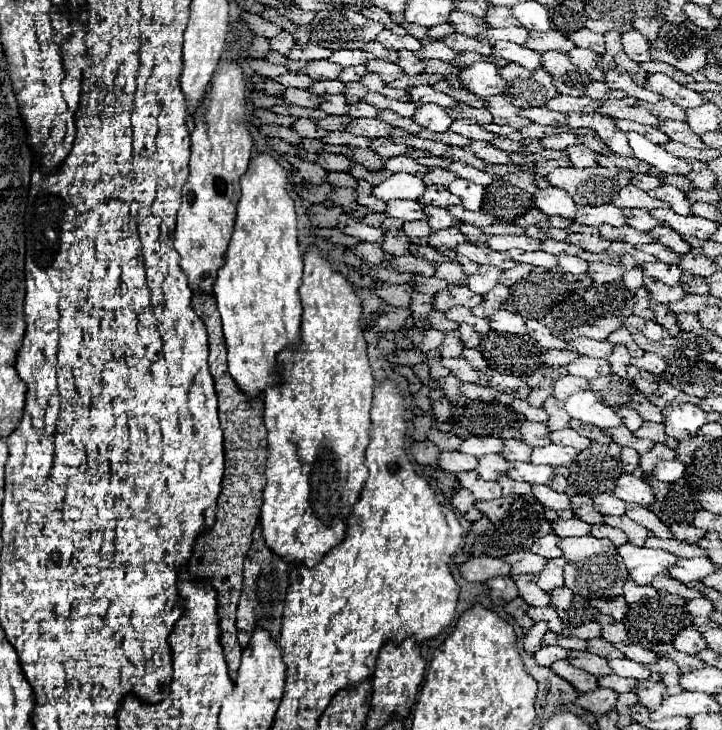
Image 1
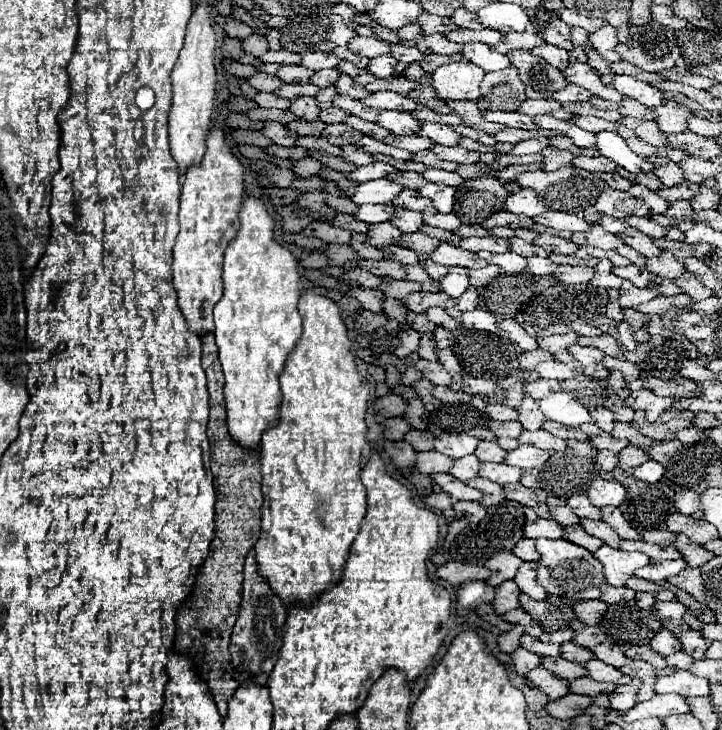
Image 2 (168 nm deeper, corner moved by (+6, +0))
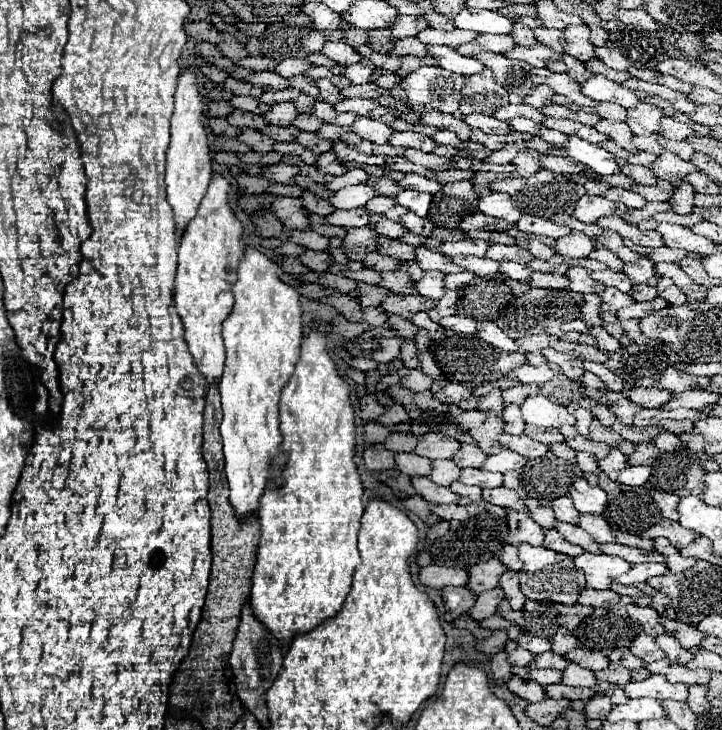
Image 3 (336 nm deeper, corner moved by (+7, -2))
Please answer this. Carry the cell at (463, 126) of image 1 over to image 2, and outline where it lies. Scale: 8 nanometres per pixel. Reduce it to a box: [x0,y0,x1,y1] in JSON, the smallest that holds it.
[417,124,459,146]

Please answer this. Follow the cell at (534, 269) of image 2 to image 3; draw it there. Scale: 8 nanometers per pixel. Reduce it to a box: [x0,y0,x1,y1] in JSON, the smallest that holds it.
[500,262,534,280]

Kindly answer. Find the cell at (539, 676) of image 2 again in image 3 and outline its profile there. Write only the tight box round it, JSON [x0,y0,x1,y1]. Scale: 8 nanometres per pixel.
[508,676,546,702]

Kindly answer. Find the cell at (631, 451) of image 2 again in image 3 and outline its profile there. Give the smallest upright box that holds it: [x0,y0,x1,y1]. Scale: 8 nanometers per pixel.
[598,448,628,480]

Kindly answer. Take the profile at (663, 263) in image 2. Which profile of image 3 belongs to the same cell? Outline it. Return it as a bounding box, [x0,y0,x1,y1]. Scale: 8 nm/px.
[624,256,656,284]

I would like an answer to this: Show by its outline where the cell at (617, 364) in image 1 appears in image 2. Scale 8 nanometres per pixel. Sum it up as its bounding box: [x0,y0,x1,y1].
[569,346,607,378]

